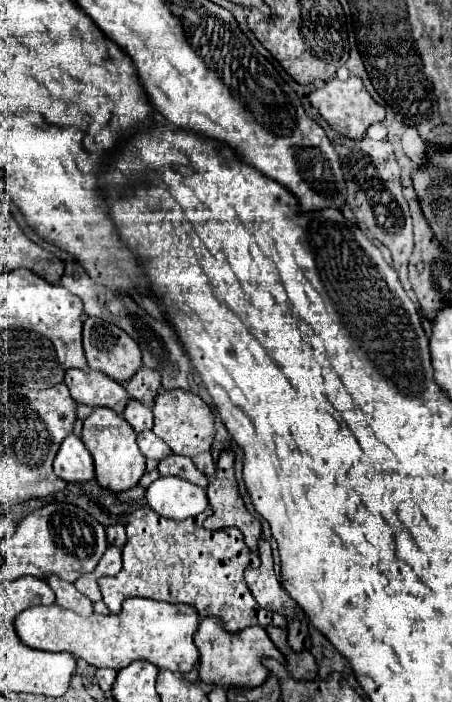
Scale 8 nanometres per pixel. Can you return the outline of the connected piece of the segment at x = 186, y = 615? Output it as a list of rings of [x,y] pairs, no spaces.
[[[126,598],[122,612],[112,616],[78,616],[72,610],[52,606],[34,606],[18,614],[16,630],[20,640],[36,650],[70,652],[94,668],[122,670],[134,660],[146,660],[170,672],[190,672],[198,660],[194,632],[198,630],[198,612],[188,604],[168,604],[150,598]]]

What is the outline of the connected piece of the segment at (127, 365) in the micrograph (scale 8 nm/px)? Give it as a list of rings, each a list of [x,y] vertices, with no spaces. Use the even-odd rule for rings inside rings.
[[[86,318],[84,322],[84,352],[88,366],[92,370],[100,370],[116,382],[130,380],[142,368],[142,352],[138,344],[118,326],[102,320],[102,318]]]

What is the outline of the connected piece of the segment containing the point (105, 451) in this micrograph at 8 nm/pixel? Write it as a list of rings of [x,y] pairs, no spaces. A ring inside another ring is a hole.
[[[96,408],[86,420],[84,420],[84,430],[82,430],[82,442],[90,450],[94,458],[94,472],[96,480],[102,488],[110,492],[126,492],[138,484],[138,480],[146,472],[146,458],[138,450],[136,444],[136,432],[132,426],[116,412],[110,408]]]

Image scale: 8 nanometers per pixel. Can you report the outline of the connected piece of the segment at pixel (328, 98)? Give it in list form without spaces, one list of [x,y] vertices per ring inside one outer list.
[[[352,76],[346,82],[340,82],[338,78],[332,78],[330,82],[326,82],[324,88],[316,88],[310,94],[310,104],[320,112],[320,116],[342,136],[346,138],[364,138],[366,128],[382,122],[384,120],[384,108],[380,104],[376,104],[376,100],[366,92],[364,84],[360,78]]]

